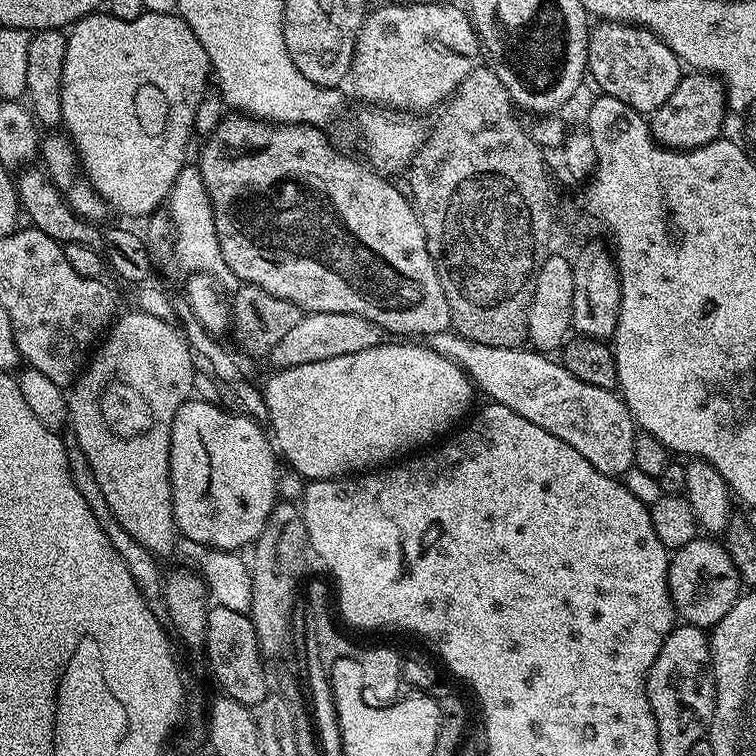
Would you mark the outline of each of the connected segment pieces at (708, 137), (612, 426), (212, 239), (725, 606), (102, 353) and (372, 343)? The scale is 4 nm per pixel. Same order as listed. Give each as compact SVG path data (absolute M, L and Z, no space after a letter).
M689 71L681 75L678 86L674 86L674 94L670 94L670 98L666 98L666 102L662 102L662 106L651 113L652 139L663 148L701 148L721 135L724 112L726 101L719 79L709 76L707 72Z
M452 330L443 333L443 340L444 356L454 361L473 385L488 395L489 401L522 414L522 418L534 422L534 426L542 426L542 430L550 430L554 438L562 438L562 442L574 446L602 474L620 478L623 472L633 471L638 429L630 410L615 391L590 386L590 382L574 378L563 363L555 364L547 355L524 346L482 346L465 336L457 336Z
M185 166L180 171L172 187L172 193L168 195L166 210L174 218L176 227L175 263L177 265L180 263L188 274L198 272L210 274L226 290L239 288L242 282L236 277L234 270L226 266L226 258L222 256L222 246L218 244L214 210L210 202L210 194L206 190L206 182L202 182L199 167Z
M697 538L686 542L686 546L671 553L668 561L668 592L672 596L675 615L681 621L711 630L734 607L741 595L742 585L723 543L716 538L704 539L708 540Z
M139 310L122 316L107 329L104 345L102 340L71 385L67 393L67 419L118 522L153 556L163 558L175 550L178 541L176 519L172 516L170 442L174 414L178 414L180 407L193 395L192 383L196 380L196 372L192 369L194 357L186 336L173 321Z
M309 312L301 315L298 326L293 326L288 333L274 346L270 359L276 363L277 369L293 368L310 362L326 362L326 358L342 358L342 354L358 354L362 350L378 348L382 343L382 330L374 322L366 322L366 318L358 318L358 314L330 314L329 312Z

